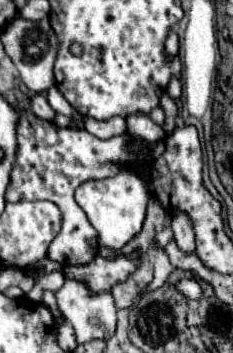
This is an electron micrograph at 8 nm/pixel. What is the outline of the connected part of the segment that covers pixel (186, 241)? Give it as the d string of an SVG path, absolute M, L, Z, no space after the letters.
M176 212L172 216L172 232L174 232L174 240L178 244L178 248L184 254L192 254L196 252L196 244L194 244L194 230L192 230L192 222L186 214Z

